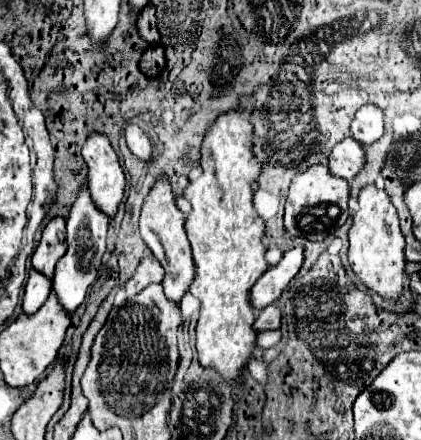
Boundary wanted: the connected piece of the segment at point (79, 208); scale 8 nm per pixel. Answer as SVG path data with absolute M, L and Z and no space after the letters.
M85 180L77 192L75 202L71 204L71 212L67 218L67 240L65 240L67 252L63 258L59 258L59 262L55 266L55 278L53 278L53 290L57 292L59 300L69 310L69 314L73 314L77 310L77 306L85 300L87 288L97 278L101 256L105 252L105 236L107 236L109 220L111 218L93 204L89 188L87 188L87 180Z

